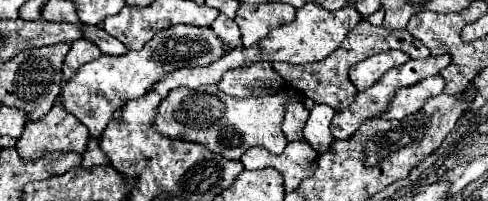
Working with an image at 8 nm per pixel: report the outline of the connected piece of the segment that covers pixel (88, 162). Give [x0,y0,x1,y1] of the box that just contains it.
[82,137,108,167]

